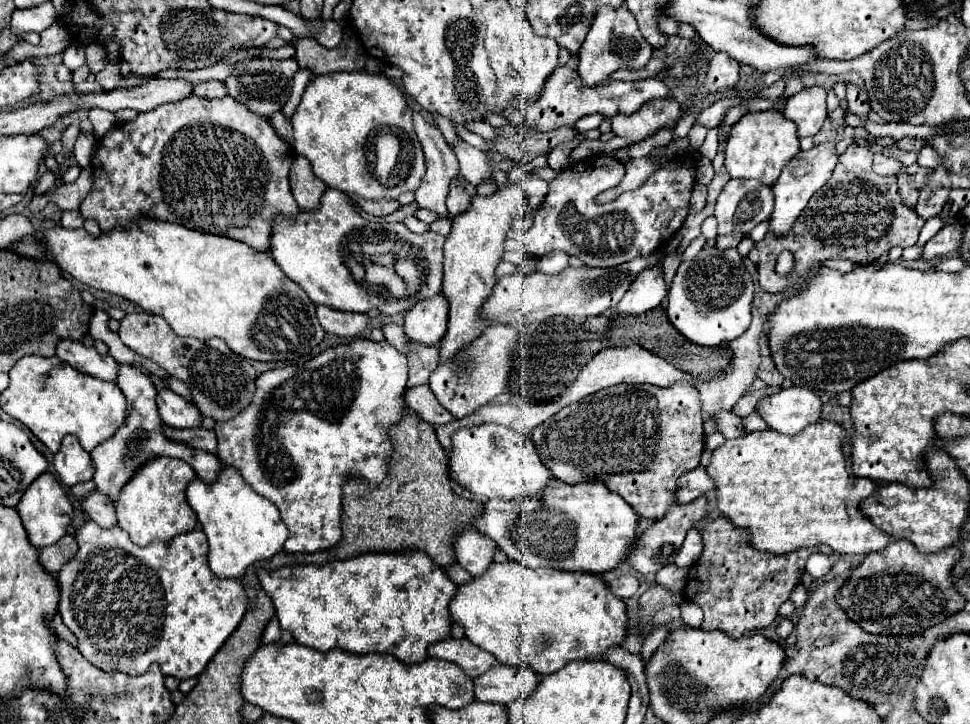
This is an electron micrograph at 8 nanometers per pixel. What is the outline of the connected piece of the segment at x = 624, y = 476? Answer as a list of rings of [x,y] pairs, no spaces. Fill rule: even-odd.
[[[677,382],[669,388],[617,384],[603,388],[539,424],[531,440],[555,480],[567,484],[601,482],[617,492],[639,516],[659,520],[675,498],[677,478],[699,466],[703,418],[697,390]]]

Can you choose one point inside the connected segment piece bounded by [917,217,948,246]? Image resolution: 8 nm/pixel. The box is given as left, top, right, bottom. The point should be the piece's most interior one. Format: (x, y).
(933, 225)

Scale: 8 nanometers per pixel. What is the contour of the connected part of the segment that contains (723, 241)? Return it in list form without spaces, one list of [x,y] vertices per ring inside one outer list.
[[[725,234],[717,238],[717,248],[737,248],[737,244],[741,242],[741,234]]]

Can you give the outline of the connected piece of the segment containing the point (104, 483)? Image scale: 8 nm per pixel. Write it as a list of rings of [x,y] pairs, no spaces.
[[[121,364],[119,374],[117,374],[117,386],[125,394],[127,416],[125,416],[125,422],[117,428],[117,432],[109,440],[103,440],[99,446],[95,446],[91,450],[91,458],[93,458],[93,464],[95,464],[93,480],[97,484],[97,490],[107,494],[111,500],[117,500],[119,490],[133,476],[135,468],[153,460],[153,458],[159,458],[159,456],[185,460],[187,464],[193,466],[197,476],[203,478],[205,482],[213,482],[217,478],[219,468],[221,468],[221,460],[215,454],[193,452],[193,448],[185,448],[185,444],[169,444],[169,440],[165,440],[165,436],[161,436],[161,432],[157,432],[157,424],[163,426],[159,412],[155,408],[157,388],[153,386],[151,378],[143,370],[129,366],[129,364]]]

